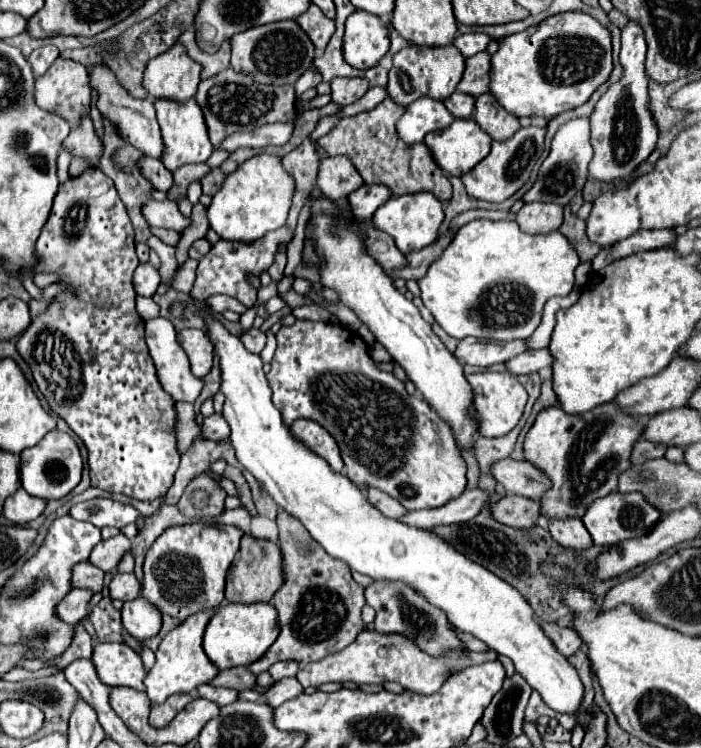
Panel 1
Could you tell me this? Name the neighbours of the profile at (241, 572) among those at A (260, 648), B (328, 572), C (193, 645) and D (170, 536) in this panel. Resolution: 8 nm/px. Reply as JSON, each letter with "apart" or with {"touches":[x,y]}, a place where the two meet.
{"A":{"touches":[250,602]},"B":{"touches":[283,571]},"C":"apart","D":{"touches":[237,552]}}

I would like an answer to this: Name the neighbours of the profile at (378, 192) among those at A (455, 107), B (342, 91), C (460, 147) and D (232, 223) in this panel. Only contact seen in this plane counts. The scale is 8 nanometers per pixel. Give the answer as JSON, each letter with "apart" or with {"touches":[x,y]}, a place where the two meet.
{"A":"apart","B":"apart","C":"apart","D":"apart"}

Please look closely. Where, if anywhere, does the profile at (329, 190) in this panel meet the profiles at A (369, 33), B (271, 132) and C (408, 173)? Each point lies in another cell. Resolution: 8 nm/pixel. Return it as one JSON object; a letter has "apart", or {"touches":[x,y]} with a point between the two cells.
{"A":"apart","B":"apart","C":{"touches":[352,163]}}

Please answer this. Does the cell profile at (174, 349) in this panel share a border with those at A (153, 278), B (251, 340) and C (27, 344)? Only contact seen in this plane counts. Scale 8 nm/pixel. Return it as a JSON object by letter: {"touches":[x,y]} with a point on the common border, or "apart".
{"A":"apart","B":"apart","C":{"touches":[155,365]}}

